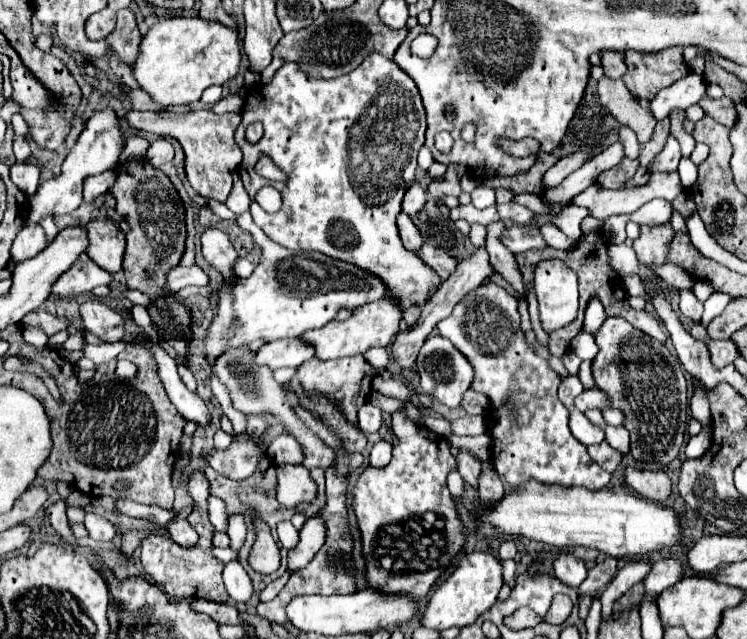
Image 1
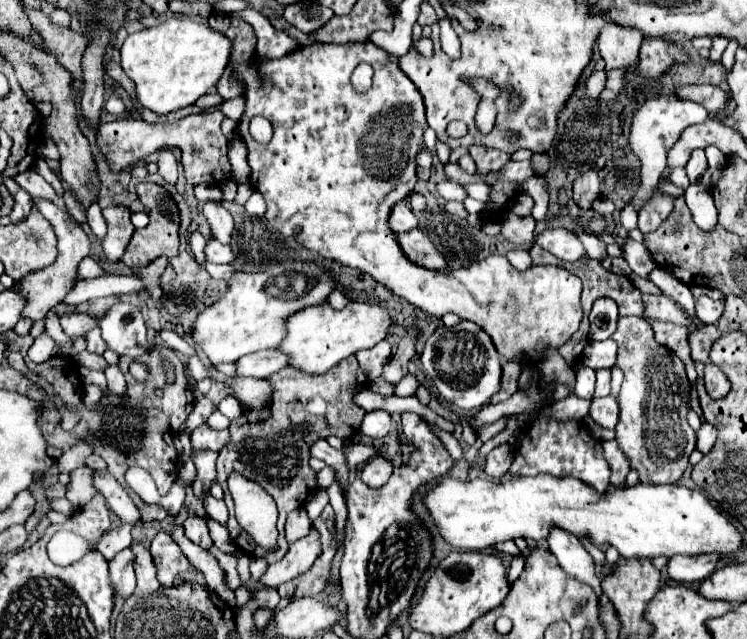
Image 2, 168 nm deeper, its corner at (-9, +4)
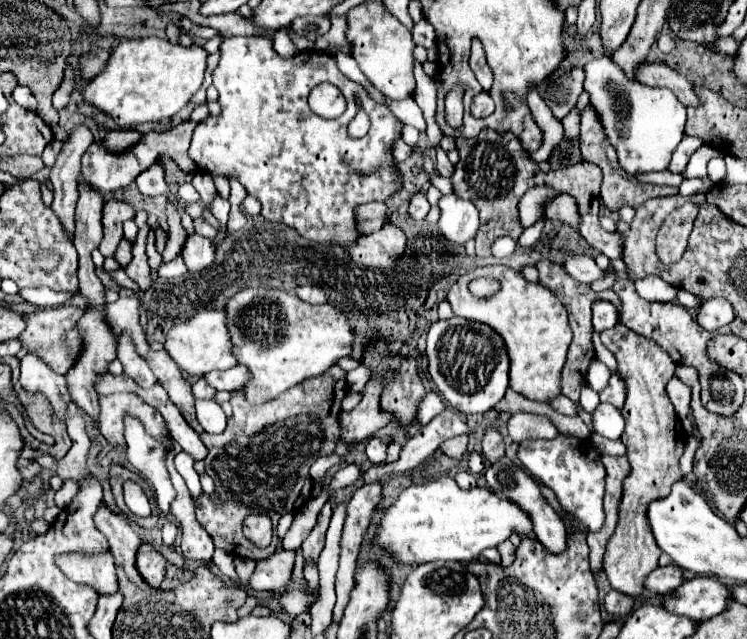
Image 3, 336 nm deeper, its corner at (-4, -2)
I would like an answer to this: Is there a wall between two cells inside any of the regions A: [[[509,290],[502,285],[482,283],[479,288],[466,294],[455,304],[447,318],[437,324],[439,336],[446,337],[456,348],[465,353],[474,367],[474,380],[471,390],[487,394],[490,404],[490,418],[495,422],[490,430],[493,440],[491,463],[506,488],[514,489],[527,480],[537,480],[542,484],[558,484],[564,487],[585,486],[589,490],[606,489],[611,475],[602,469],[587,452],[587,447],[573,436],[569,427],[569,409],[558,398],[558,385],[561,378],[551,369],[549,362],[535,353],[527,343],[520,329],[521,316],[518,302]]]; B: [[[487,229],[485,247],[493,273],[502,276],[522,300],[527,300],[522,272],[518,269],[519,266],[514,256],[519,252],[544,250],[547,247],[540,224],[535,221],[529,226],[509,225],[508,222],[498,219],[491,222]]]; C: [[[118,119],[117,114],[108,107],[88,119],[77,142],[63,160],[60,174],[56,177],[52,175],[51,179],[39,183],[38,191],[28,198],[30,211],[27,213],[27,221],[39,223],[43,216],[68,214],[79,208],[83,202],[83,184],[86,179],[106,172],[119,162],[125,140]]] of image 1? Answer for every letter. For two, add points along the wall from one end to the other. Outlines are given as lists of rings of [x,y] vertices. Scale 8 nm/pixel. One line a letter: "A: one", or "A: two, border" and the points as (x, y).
A: one
B: two, border (509, 225), (500, 239), (514, 255)
C: one

